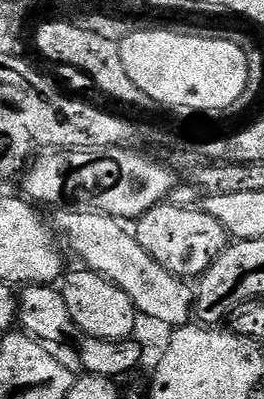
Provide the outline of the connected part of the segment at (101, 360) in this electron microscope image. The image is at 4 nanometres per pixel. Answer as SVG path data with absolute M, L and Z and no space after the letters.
M29 285L24 288L25 292L19 295L19 323L24 334L32 335L34 339L40 343L48 345L50 348L56 349L58 352L66 351L72 362L76 364L86 375L102 375L108 379L120 380L120 375L129 375L141 363L141 347L136 343L136 338L130 337L120 339L119 341L107 341L106 339L96 339L87 333L83 333L83 329L79 329L79 325L75 325L75 321L71 321L71 313L67 313L67 305L61 300L60 290L53 285Z

